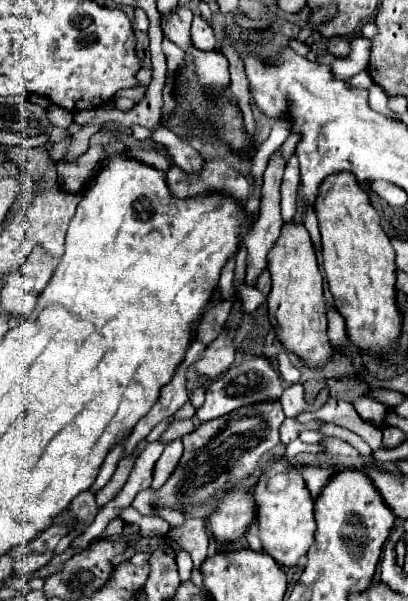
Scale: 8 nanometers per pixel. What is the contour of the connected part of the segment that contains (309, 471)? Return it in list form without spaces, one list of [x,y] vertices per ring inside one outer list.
[[[302,464],[302,466],[298,466],[296,470],[302,474],[304,484],[306,484],[306,488],[310,490],[312,500],[316,500],[316,498],[320,496],[322,488],[332,480],[332,476],[338,474],[338,472],[342,472],[342,470],[346,470],[346,468],[348,468],[348,466],[344,466],[344,464],[324,466],[324,468],[320,468],[320,466],[310,466],[310,464]]]

